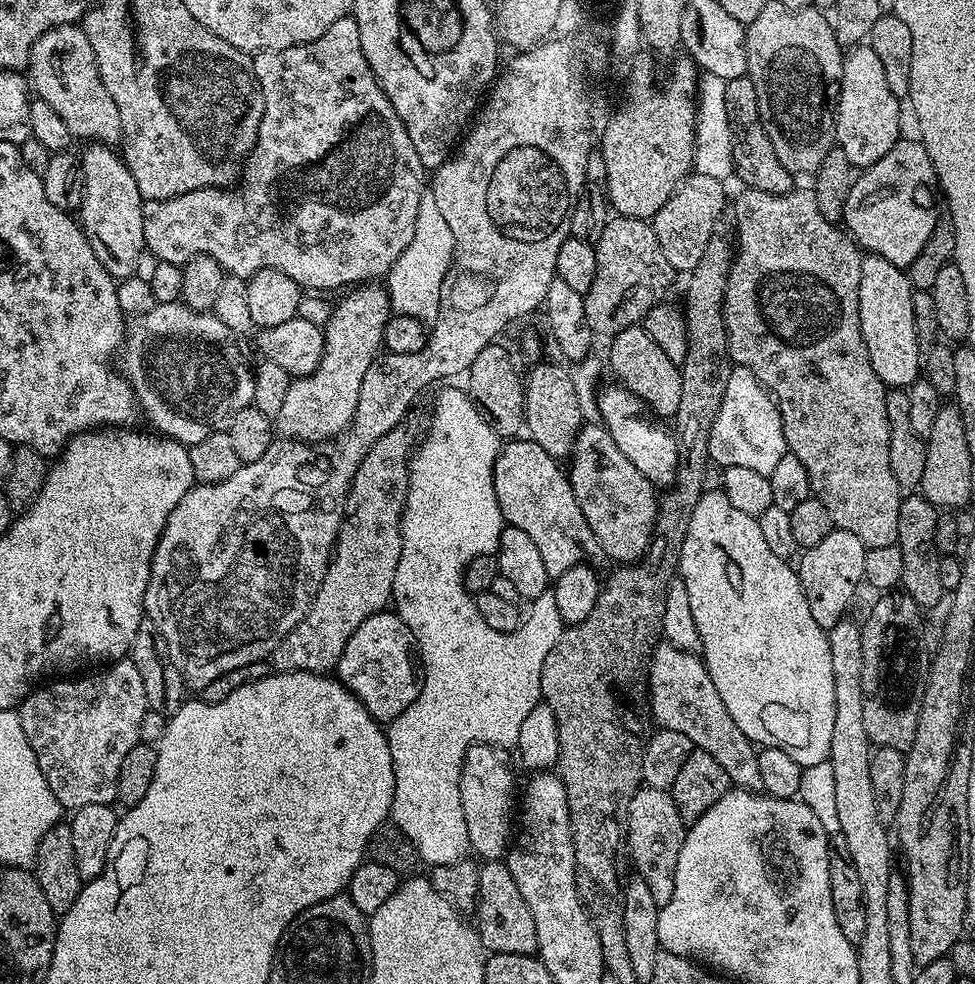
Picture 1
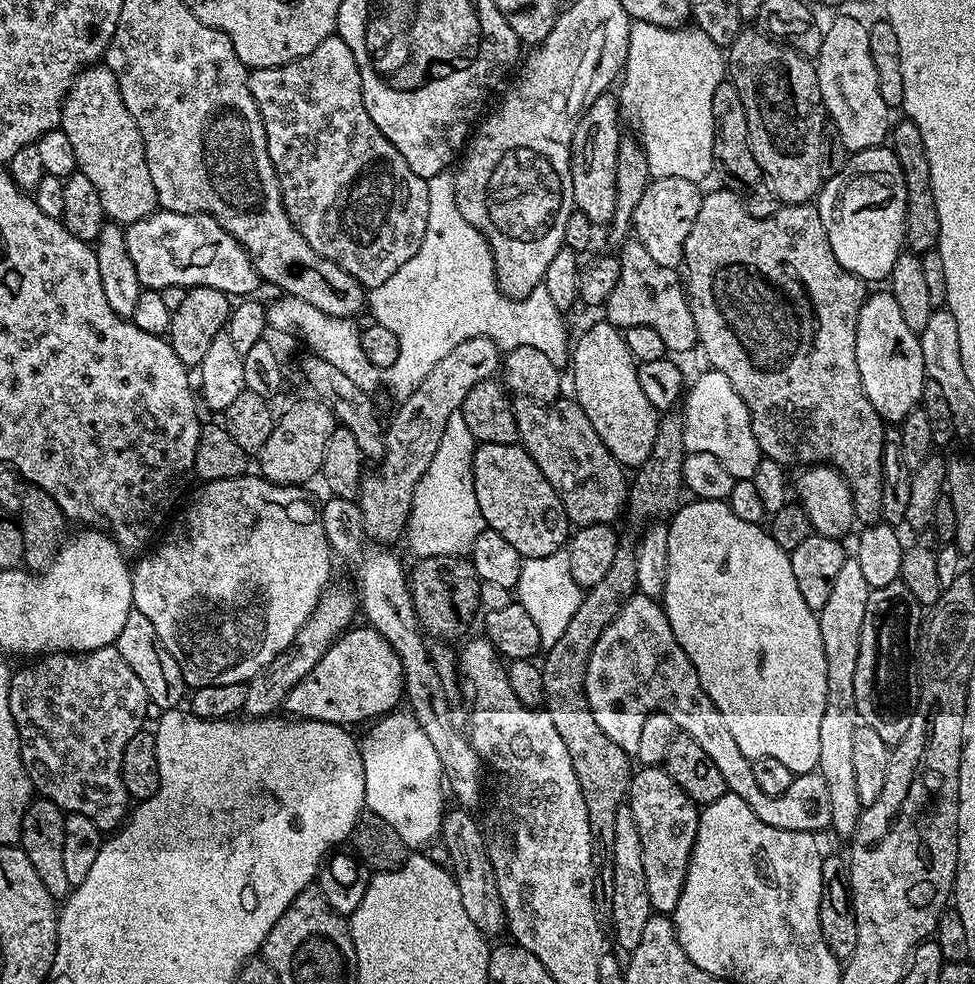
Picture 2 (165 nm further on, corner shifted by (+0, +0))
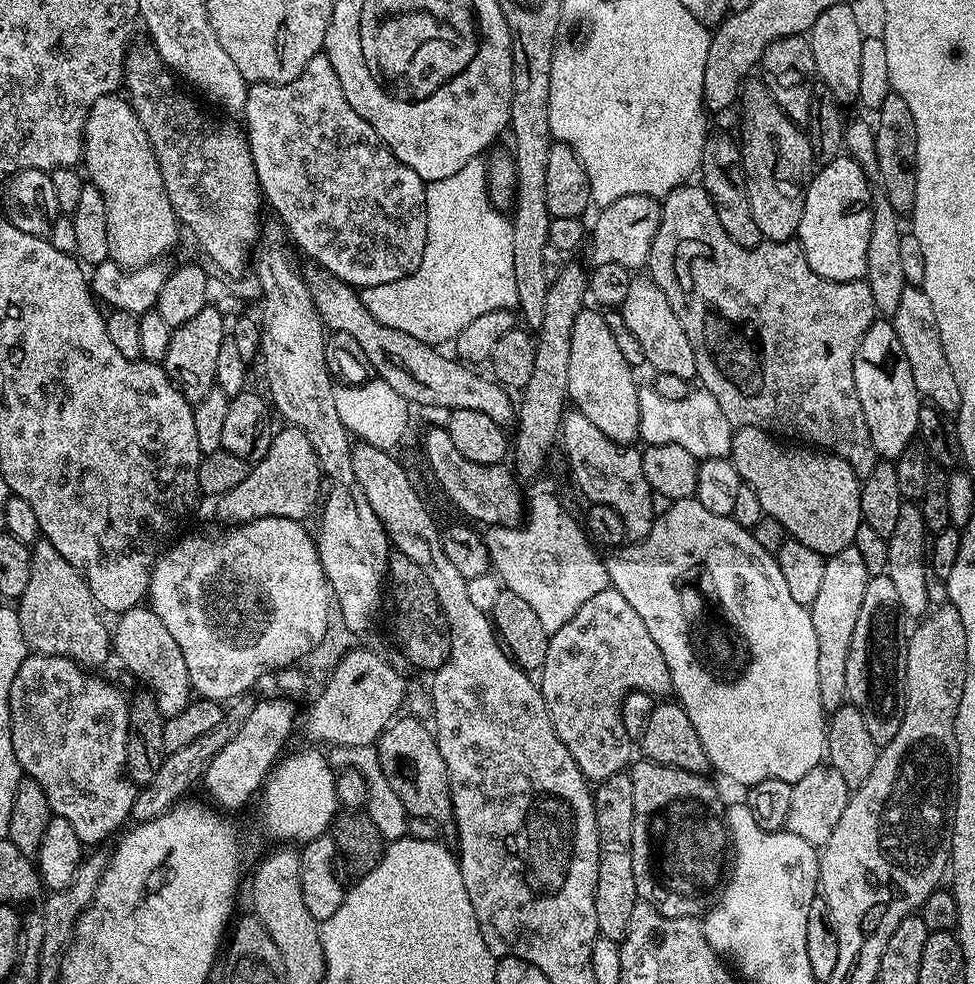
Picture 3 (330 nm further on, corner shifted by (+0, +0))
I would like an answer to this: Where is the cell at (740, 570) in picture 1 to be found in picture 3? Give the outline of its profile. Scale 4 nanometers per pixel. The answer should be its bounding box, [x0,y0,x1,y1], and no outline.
[606,498,826,786]

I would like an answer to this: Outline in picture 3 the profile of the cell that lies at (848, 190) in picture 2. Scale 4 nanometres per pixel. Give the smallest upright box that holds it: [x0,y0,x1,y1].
[798,154,874,282]

